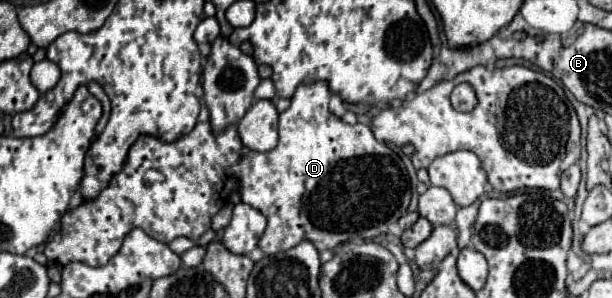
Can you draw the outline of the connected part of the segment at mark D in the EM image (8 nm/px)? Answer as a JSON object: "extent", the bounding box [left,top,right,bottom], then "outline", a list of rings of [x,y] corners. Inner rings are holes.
{"extent":[45,81,409,267],"outline":[[[325,81],[297,87],[287,111],[279,115],[279,143],[265,153],[241,155],[241,139],[237,125],[229,125],[225,131],[215,133],[209,121],[198,122],[195,129],[177,141],[161,141],[153,135],[141,135],[129,149],[127,163],[113,175],[109,185],[95,197],[61,217],[59,233],[45,245],[47,263],[69,265],[73,261],[87,263],[91,267],[105,265],[121,247],[121,239],[135,227],[141,227],[157,241],[171,243],[175,237],[189,237],[197,241],[209,227],[215,209],[221,208],[229,193],[239,191],[243,203],[253,205],[267,217],[267,229],[259,239],[259,247],[267,253],[287,251],[301,241],[309,239],[319,251],[335,249],[339,243],[355,239],[373,239],[387,233],[389,225],[397,221],[409,207],[409,175],[401,157],[385,143],[377,141],[371,127],[357,123],[347,125],[341,117],[329,111],[331,91]],[[149,169],[157,169],[165,175],[163,183],[143,187],[143,177]]]}

